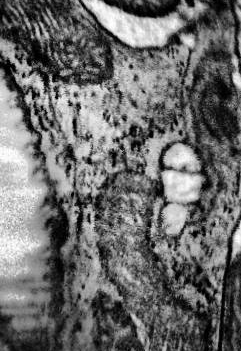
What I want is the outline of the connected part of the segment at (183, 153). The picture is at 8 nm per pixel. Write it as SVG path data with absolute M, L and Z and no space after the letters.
M172 143L170 149L164 151L162 155L162 167L172 167L172 169L194 169L194 171L202 171L202 159L200 155L188 147L186 143Z

